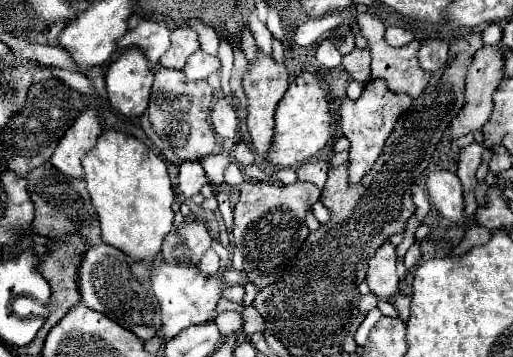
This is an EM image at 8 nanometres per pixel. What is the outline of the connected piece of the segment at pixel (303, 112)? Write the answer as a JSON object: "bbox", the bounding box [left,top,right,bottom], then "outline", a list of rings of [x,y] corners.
{"bbox":[268,73,330,167],"outline":[[[302,73],[290,83],[286,95],[276,107],[274,121],[274,139],[272,149],[268,151],[268,163],[274,167],[298,167],[326,145],[330,139],[330,105],[314,75]]]}

